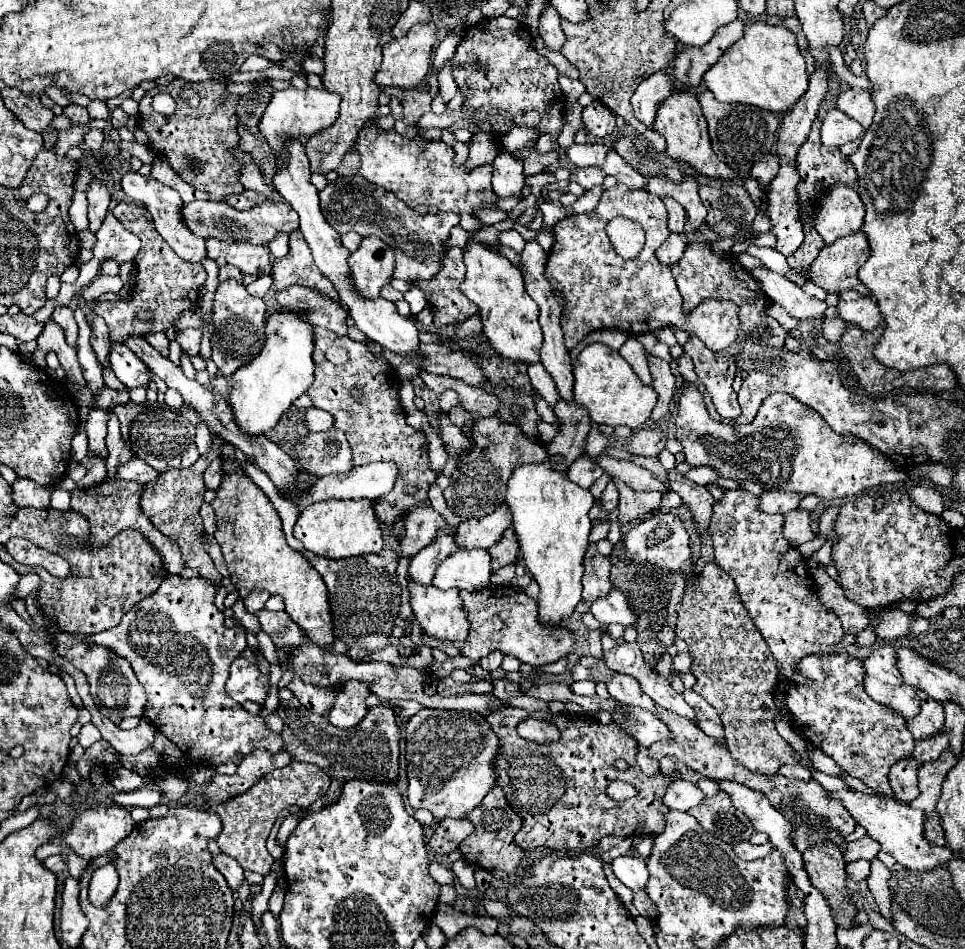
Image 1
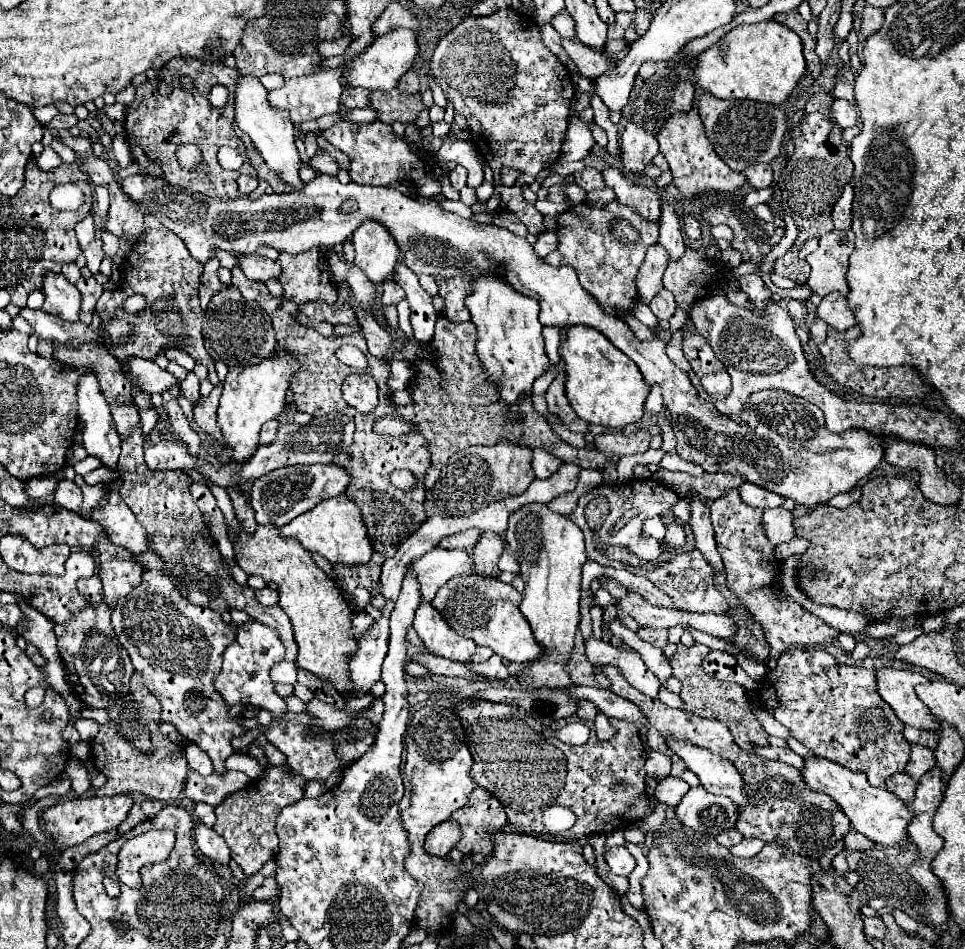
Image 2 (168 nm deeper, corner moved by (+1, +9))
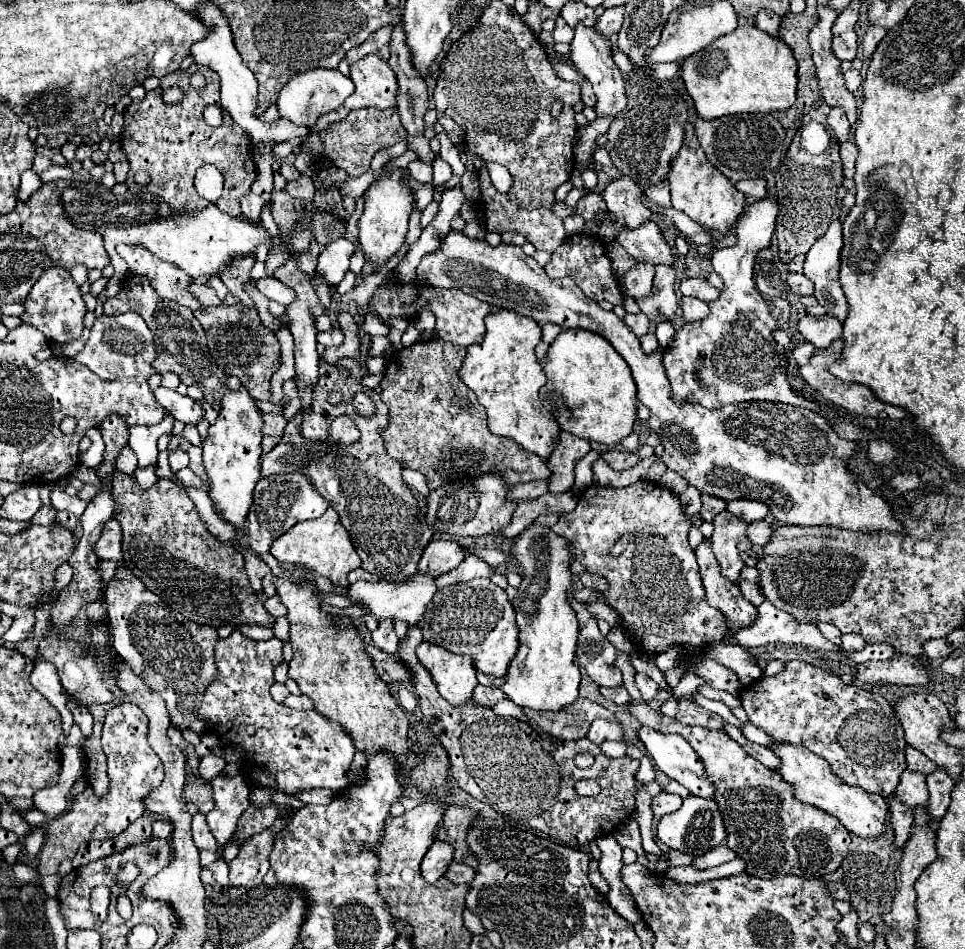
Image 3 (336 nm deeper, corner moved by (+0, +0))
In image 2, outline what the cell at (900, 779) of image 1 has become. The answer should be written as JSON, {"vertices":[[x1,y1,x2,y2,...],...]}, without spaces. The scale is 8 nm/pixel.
{"vertices":[[904,771,888,777,888,781,886,781,886,789,890,793,894,793,896,797,900,797,902,801,906,801,906,803,912,803,916,785,918,785,918,781,914,777,910,777,908,773,904,773]]}

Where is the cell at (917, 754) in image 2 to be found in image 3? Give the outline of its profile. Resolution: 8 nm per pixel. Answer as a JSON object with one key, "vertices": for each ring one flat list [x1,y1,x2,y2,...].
{"vertices":[[905,770,901,774,901,782,895,790,895,796,899,802,903,802,909,808,925,806,929,800,929,792,925,786,925,776,923,774,913,774,911,770]]}

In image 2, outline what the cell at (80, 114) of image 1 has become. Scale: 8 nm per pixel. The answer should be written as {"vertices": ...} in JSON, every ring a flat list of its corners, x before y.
{"vertices":[[58,113,50,123,48,123,48,127,52,127,52,129,70,129,70,127,74,127,78,123,78,117,72,113,72,115,64,115,64,113]]}

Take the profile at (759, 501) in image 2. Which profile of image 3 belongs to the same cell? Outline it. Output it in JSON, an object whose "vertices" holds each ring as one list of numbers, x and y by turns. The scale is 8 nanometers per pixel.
{"vertices":[[731,500,727,502,725,510,749,524,755,520,763,520,769,514,769,508,763,502,755,502,755,500]]}

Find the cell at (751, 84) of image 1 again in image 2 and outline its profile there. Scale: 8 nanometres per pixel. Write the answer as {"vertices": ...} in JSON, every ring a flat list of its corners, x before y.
{"vertices":[[770,19,752,25,738,25,698,55,696,83,718,99,754,99,780,105,794,91,806,71,800,37,786,25]]}

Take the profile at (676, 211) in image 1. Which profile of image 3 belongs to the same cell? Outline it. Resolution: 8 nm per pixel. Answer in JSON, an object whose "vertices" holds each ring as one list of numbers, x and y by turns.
{"vertices":[[655,266,653,290,649,296,637,300,637,304,641,312,645,312,653,322,671,320,677,310,675,266]]}

